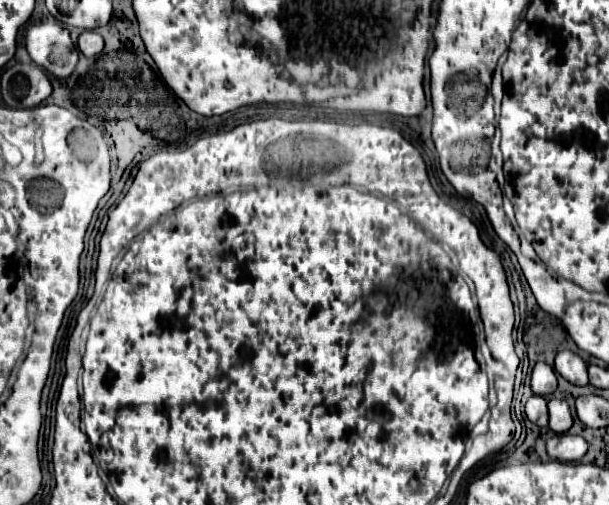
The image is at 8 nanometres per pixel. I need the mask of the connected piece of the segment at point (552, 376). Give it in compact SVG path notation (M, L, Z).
M536 363L532 369L532 391L536 395L552 395L556 391L556 373L546 363Z

